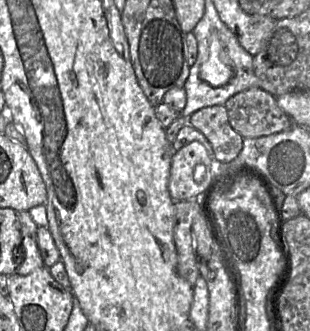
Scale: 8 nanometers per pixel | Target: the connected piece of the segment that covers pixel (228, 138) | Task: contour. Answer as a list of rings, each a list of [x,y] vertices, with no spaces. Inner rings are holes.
[[[225,105],[199,109],[188,118],[188,123],[207,138],[216,162],[230,163],[241,152],[244,138],[231,127]]]

